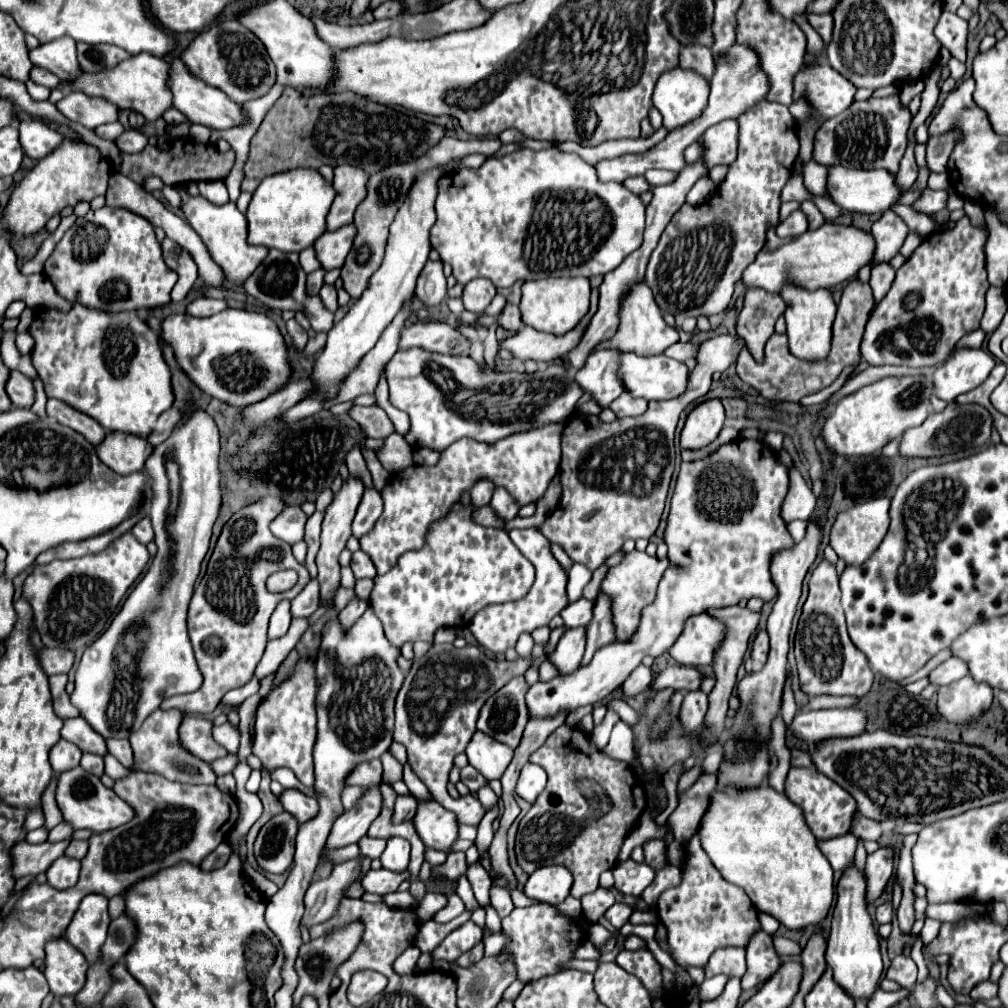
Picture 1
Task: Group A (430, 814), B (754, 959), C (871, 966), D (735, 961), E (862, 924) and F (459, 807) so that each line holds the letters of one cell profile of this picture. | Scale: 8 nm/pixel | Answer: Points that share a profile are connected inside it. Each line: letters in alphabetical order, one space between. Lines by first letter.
A
B
C E
D
F

